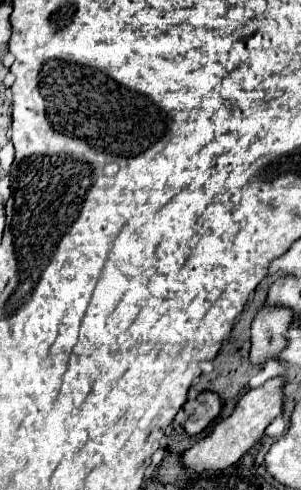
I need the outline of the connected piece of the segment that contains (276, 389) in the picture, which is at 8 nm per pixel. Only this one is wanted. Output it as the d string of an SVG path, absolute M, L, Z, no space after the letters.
M273 377L273 379L265 381L261 387L257 387L257 389L249 389L239 399L235 411L225 421L219 421L207 437L197 441L191 449L187 449L183 453L185 467L191 469L191 471L205 471L205 469L219 471L219 469L225 469L225 467L237 463L257 443L257 439L263 435L265 427L275 417L281 415L283 401L285 401L283 387L285 387L285 379L283 377Z

